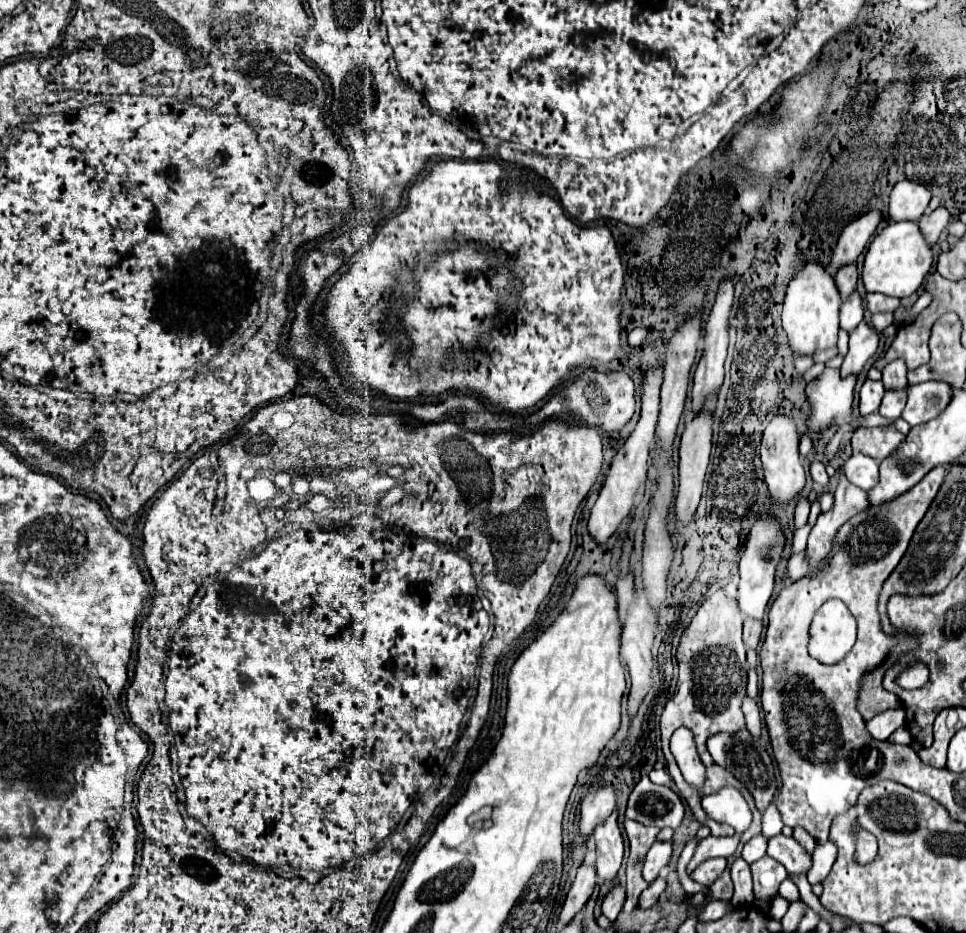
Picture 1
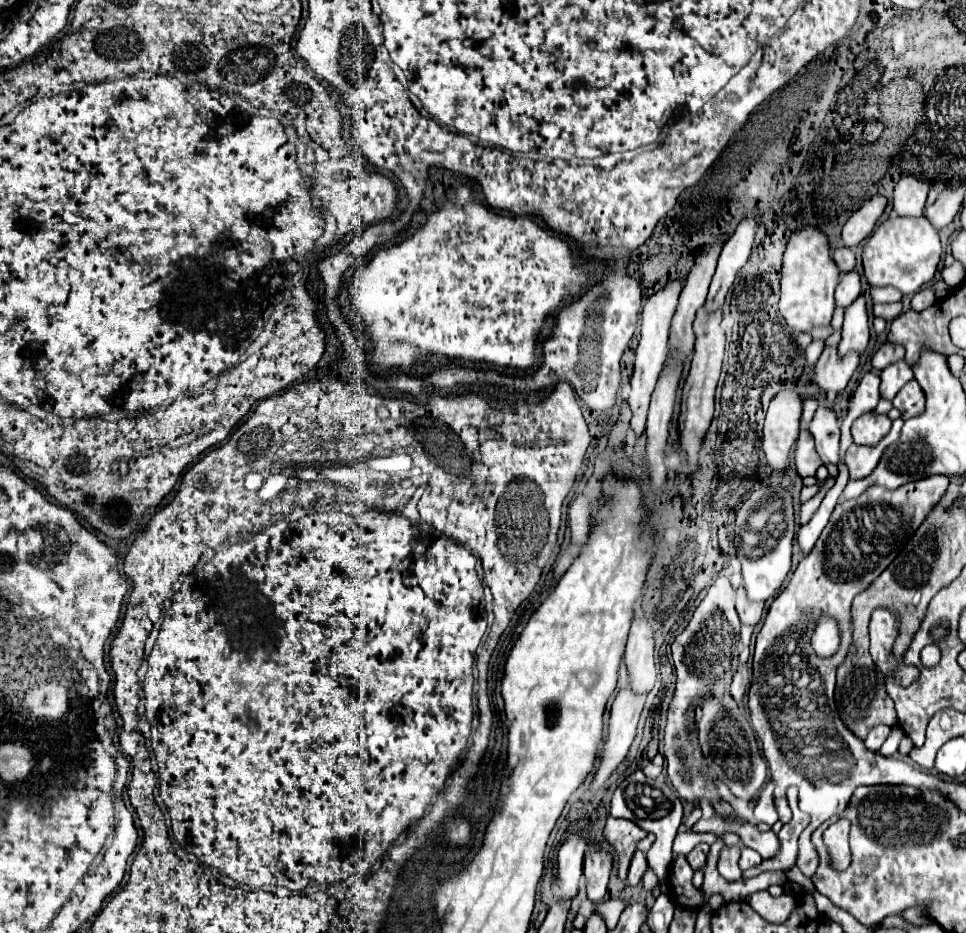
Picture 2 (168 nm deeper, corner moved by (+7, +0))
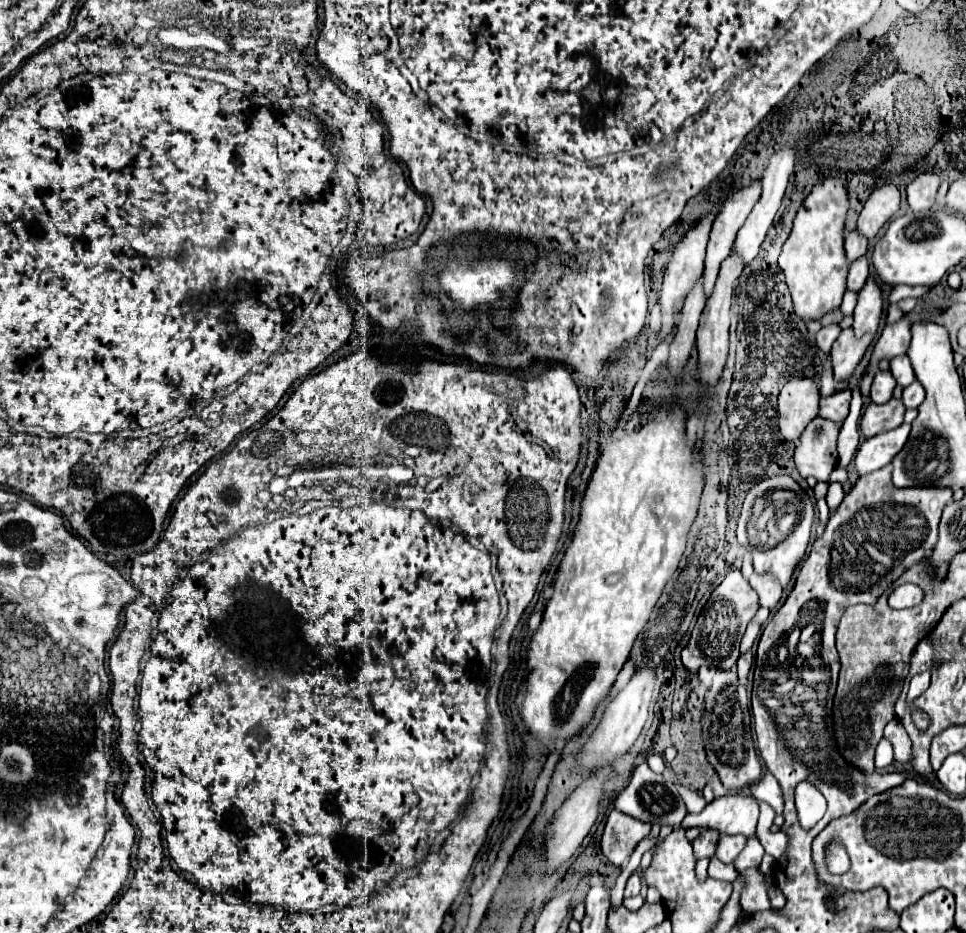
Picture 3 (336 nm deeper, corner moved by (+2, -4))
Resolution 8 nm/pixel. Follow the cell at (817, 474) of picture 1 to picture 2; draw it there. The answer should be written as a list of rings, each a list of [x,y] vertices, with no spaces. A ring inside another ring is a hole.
[[[802,432],[798,438],[798,448],[796,448],[796,470],[798,474],[804,476],[816,476],[816,470],[822,466],[810,432]]]

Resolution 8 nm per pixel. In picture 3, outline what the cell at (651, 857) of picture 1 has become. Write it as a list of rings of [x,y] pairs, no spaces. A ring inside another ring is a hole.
[[[633,872],[631,878],[627,880],[627,886],[625,886],[625,898],[637,896],[639,890],[641,890],[641,876],[639,876],[639,872]]]

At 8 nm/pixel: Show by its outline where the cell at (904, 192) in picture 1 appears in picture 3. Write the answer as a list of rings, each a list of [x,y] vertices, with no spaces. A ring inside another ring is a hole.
[[[923,172],[919,174],[909,186],[907,186],[907,202],[913,212],[929,210],[935,204],[935,194],[939,190],[941,178],[935,172]]]

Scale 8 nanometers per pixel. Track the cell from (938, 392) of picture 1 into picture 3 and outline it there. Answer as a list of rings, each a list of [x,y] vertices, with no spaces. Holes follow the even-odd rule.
[[[915,380],[915,382],[911,382],[911,386],[907,386],[903,390],[903,404],[907,408],[917,408],[923,400],[925,400],[925,390],[923,390],[921,382]]]

